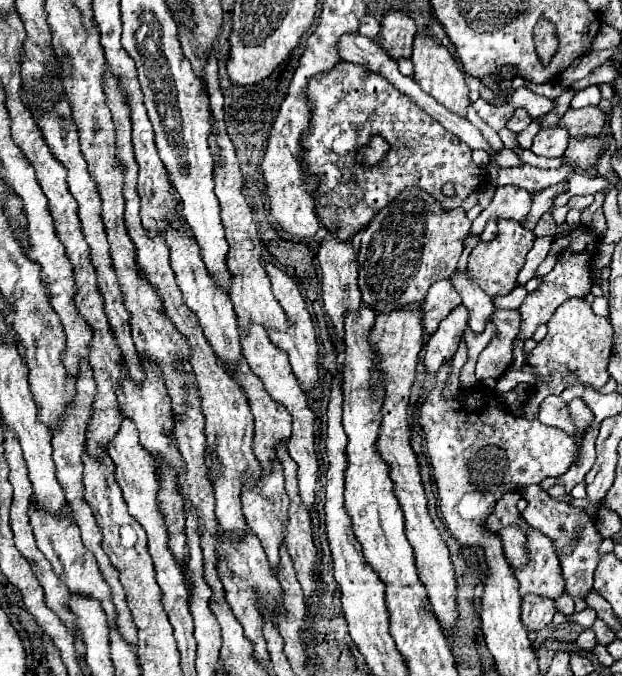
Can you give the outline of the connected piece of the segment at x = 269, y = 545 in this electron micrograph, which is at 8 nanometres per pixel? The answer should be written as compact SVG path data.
M278 464L270 476L262 476L258 480L256 488L246 488L242 494L242 506L244 506L244 516L248 520L248 528L262 542L262 548L268 556L272 570L278 570L278 566L280 566L280 548L284 544L284 530L288 526L288 502L290 502L290 498L284 490L282 466L278 466Z

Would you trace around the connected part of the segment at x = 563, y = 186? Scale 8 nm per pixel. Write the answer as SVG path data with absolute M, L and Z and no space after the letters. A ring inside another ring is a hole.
M566 180L556 184L556 186L552 186L552 188L548 188L548 190L542 190L542 194L534 194L532 196L532 210L528 214L528 220L522 226L532 230L536 226L536 222L540 220L540 216L554 208L554 198L558 194L562 194L562 192L568 192L568 182Z

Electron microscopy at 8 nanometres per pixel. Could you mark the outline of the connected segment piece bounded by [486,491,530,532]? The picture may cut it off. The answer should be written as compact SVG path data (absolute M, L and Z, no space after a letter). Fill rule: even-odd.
M518 491L508 492L504 494L504 498L500 498L500 502L496 502L496 508L492 512L492 516L486 522L488 530L502 530L504 526L520 526L520 530L528 532L530 526L526 526L526 520L522 518L522 514L516 510L518 500L522 498L522 494Z

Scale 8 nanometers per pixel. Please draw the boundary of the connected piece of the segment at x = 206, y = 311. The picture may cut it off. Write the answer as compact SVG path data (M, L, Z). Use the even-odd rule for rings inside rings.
M180 224L180 228L168 230L166 240L168 240L166 244L170 246L172 270L176 274L178 286L184 294L184 304L200 318L200 326L204 330L204 336L212 344L214 354L218 356L220 362L224 362L224 366L228 366L228 362L242 360L242 344L240 344L236 312L232 310L232 302L230 302L228 294L224 294L224 290L220 290L220 288L216 288L216 284L212 284L212 278L206 272L206 266L200 256L200 248L198 248L190 228L186 224Z

